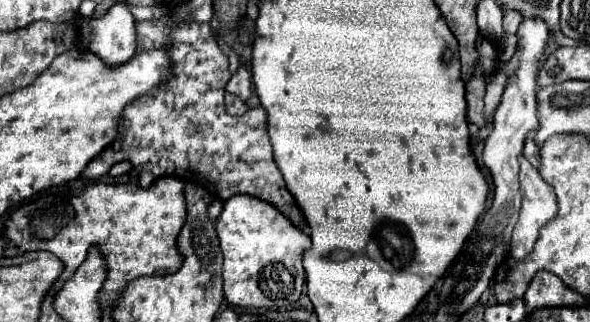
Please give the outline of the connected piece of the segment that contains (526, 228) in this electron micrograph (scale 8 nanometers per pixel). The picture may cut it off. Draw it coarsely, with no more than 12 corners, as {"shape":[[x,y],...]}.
{"shape":[[520,156],[522,210],[510,240],[524,260],[558,214],[552,186]]}

